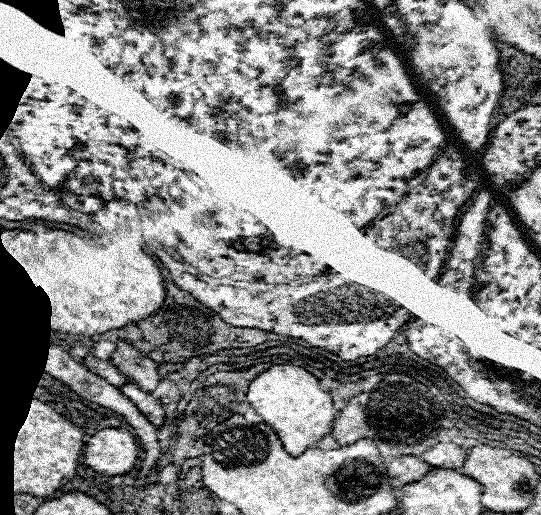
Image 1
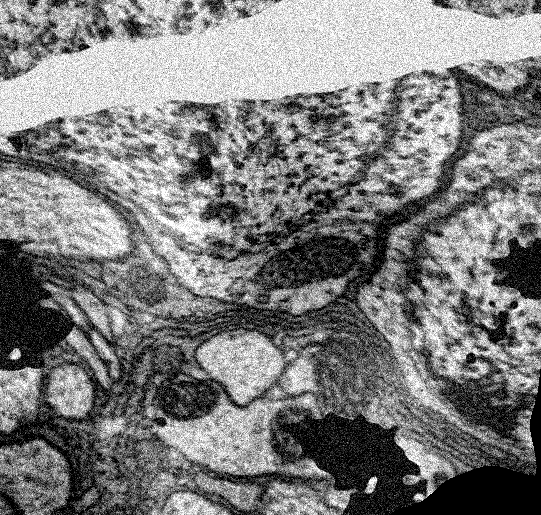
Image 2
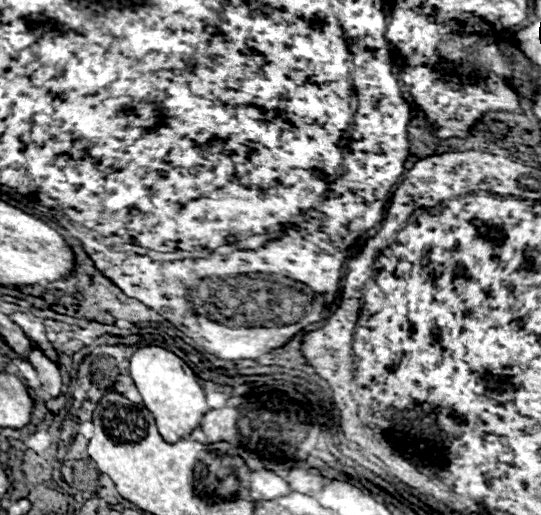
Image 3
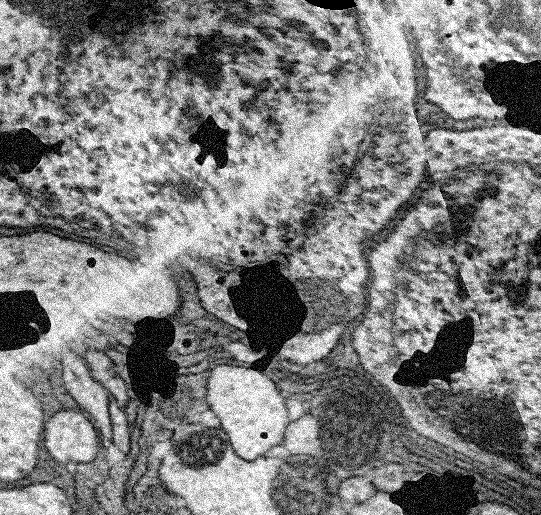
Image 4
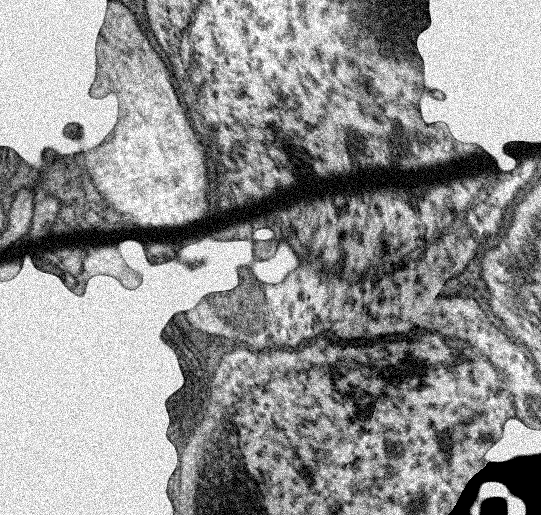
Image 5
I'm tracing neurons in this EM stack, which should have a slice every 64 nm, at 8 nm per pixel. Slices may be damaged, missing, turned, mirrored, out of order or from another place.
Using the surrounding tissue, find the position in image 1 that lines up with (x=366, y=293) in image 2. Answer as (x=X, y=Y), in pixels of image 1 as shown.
(x=414, y=329)

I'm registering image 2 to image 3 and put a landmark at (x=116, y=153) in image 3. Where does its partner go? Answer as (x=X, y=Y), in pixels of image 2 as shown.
(x=189, y=154)

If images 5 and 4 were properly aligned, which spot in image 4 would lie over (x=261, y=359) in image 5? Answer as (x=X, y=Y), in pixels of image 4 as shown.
(x=369, y=314)

